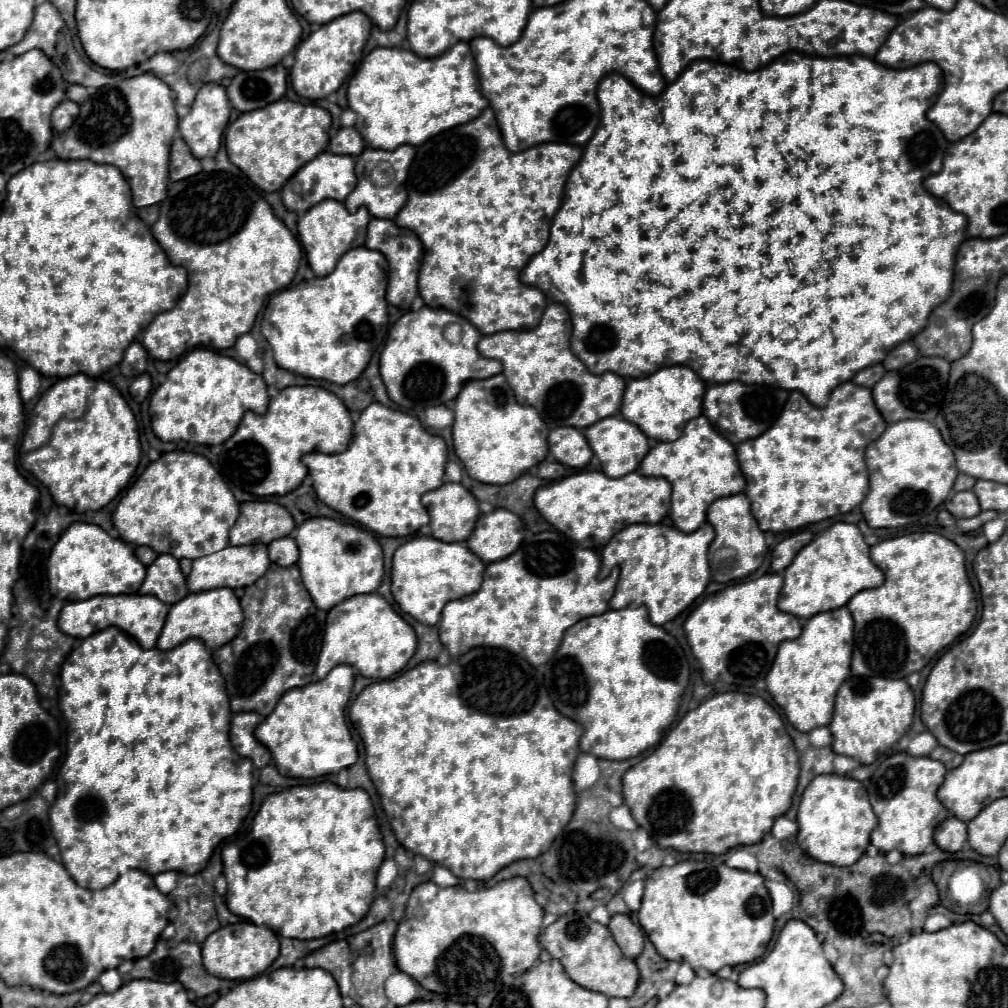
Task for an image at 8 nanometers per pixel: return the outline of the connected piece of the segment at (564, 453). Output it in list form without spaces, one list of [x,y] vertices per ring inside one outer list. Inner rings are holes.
[[[556,427],[550,431],[548,449],[558,463],[574,469],[584,469],[592,459],[592,449],[588,447],[586,437],[574,427]]]

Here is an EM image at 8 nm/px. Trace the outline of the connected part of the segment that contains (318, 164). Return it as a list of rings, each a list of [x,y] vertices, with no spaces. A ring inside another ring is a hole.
[[[324,151],[316,159],[306,163],[300,171],[296,171],[296,175],[292,175],[292,179],[288,179],[288,183],[280,189],[280,197],[282,197],[282,203],[288,211],[302,215],[304,211],[308,211],[310,207],[314,207],[316,203],[320,203],[324,199],[344,201],[354,187],[356,187],[354,157],[334,155],[334,153]]]

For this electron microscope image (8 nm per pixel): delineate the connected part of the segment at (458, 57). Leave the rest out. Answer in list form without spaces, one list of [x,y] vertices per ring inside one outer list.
[[[464,41],[432,59],[396,47],[376,47],[348,81],[346,97],[348,107],[358,115],[354,127],[366,145],[388,151],[400,145],[422,145],[440,131],[472,121],[488,107],[480,93],[474,57]]]

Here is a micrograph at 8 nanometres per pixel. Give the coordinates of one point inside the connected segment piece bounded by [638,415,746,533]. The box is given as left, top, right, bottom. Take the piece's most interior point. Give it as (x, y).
(702, 466)

